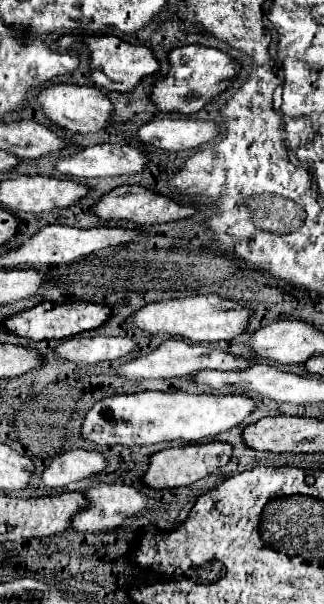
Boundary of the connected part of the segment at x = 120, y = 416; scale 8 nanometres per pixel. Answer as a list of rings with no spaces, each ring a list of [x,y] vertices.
[[[143,391],[143,393],[115,393],[97,401],[81,423],[81,439],[95,445],[145,445],[161,441],[187,441],[195,443],[207,437],[213,437],[221,431],[227,431],[239,425],[251,411],[255,401],[245,395],[189,395],[189,393],[161,393],[161,391]]]

